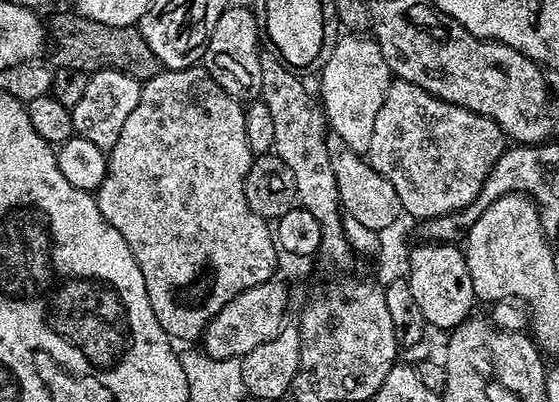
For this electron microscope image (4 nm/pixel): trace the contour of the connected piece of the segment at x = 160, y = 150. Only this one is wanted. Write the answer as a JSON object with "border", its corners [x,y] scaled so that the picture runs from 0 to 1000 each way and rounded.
{"border":[[[351,159],[329,174],[293,172],[281,189],[261,197],[254,206],[245,269],[231,279],[231,299],[224,299],[224,318],[216,318],[216,338],[209,338],[209,358],[191,386],[191,435],[182,458],[177,460],[174,480],[168,485],[172,507],[181,517],[181,537],[231,607],[238,637],[245,647],[245,667],[252,667],[252,687],[259,687],[259,726],[267,726],[267,756],[274,756],[274,786],[288,806],[288,816],[308,843],[349,841],[361,833],[363,821],[438,716],[453,716],[469,701],[487,699],[492,672],[492,632],[496,634],[496,604],[479,545],[469,542],[445,517],[438,498],[438,438],[445,428],[453,386],[440,353],[440,279],[436,256],[426,254],[403,219],[388,209],[374,189],[374,179],[363,172],[361,162]]]}

